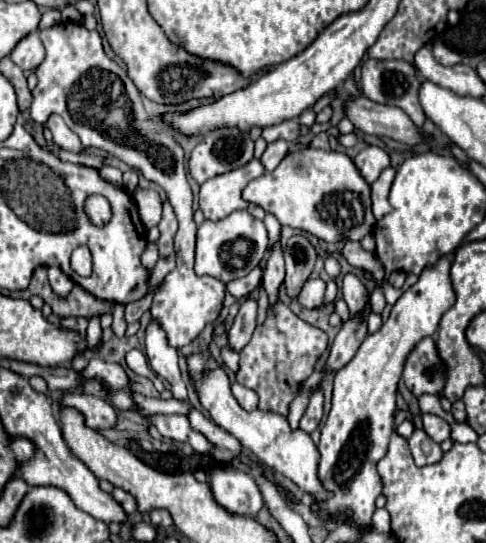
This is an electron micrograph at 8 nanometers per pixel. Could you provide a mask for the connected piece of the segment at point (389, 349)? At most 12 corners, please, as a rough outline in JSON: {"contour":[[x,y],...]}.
{"contour":[[424,269],[336,373],[318,443],[322,521],[372,525],[376,463],[412,347],[456,301]]}

